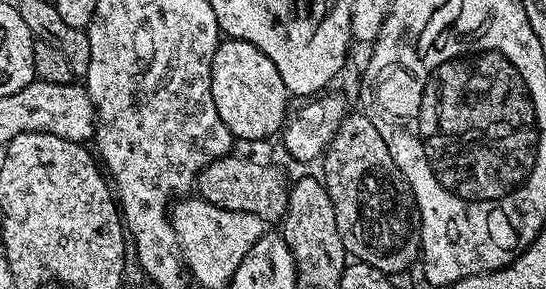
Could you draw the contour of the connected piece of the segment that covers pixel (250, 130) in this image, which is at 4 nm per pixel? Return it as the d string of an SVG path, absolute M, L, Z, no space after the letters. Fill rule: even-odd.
M239 38L219 41L212 60L212 100L216 100L216 112L235 139L258 142L277 135L287 124L286 101L291 98L276 64L260 48Z

